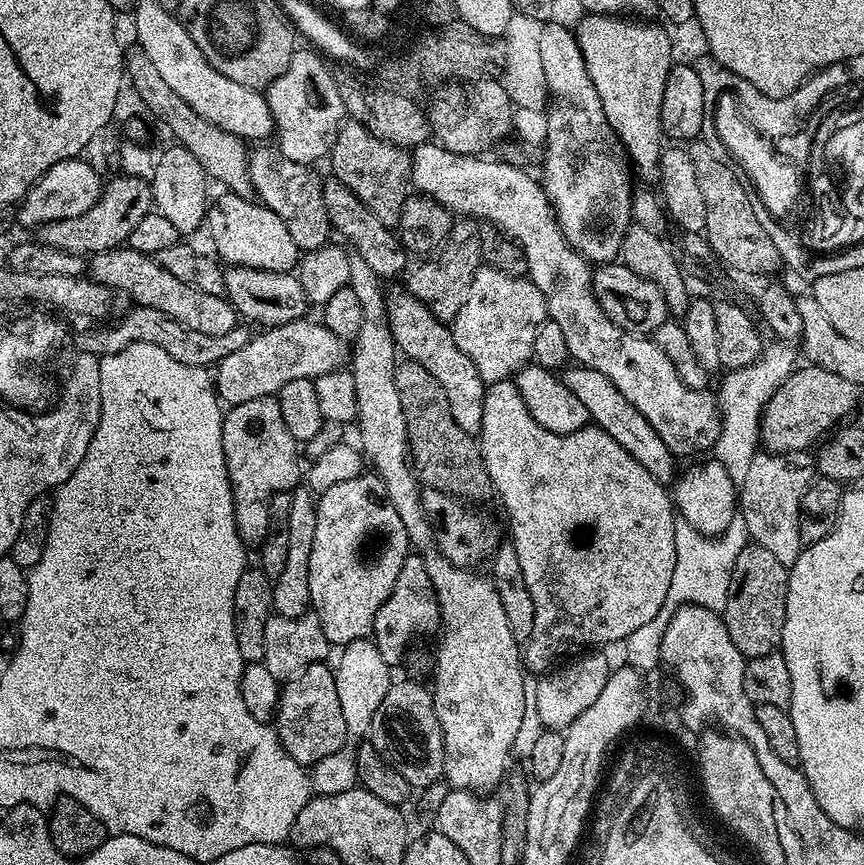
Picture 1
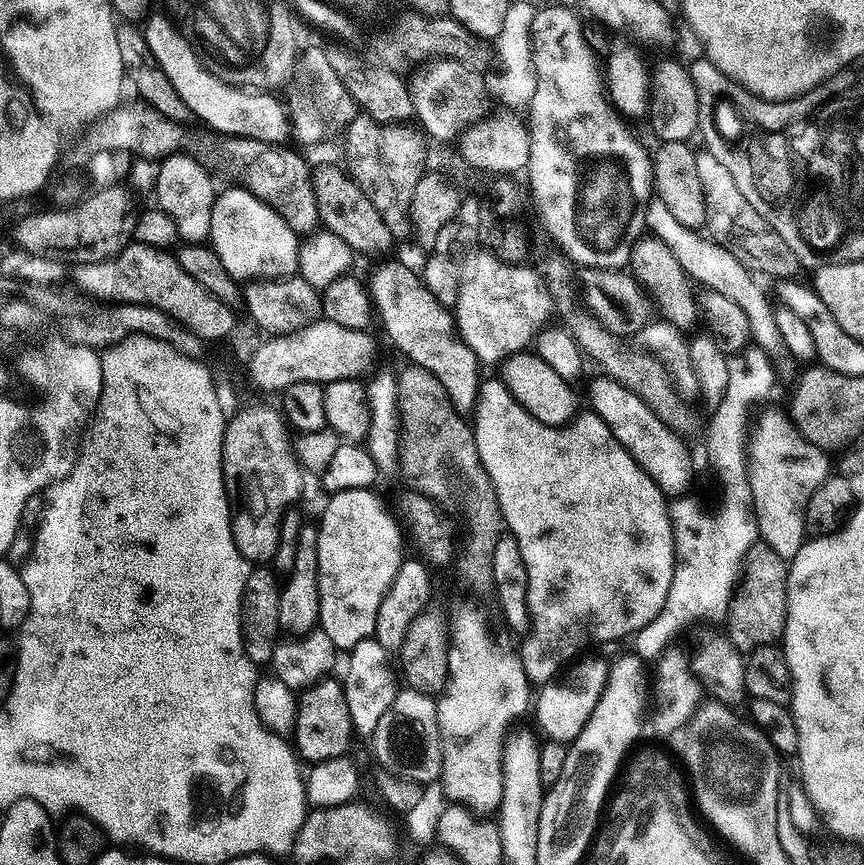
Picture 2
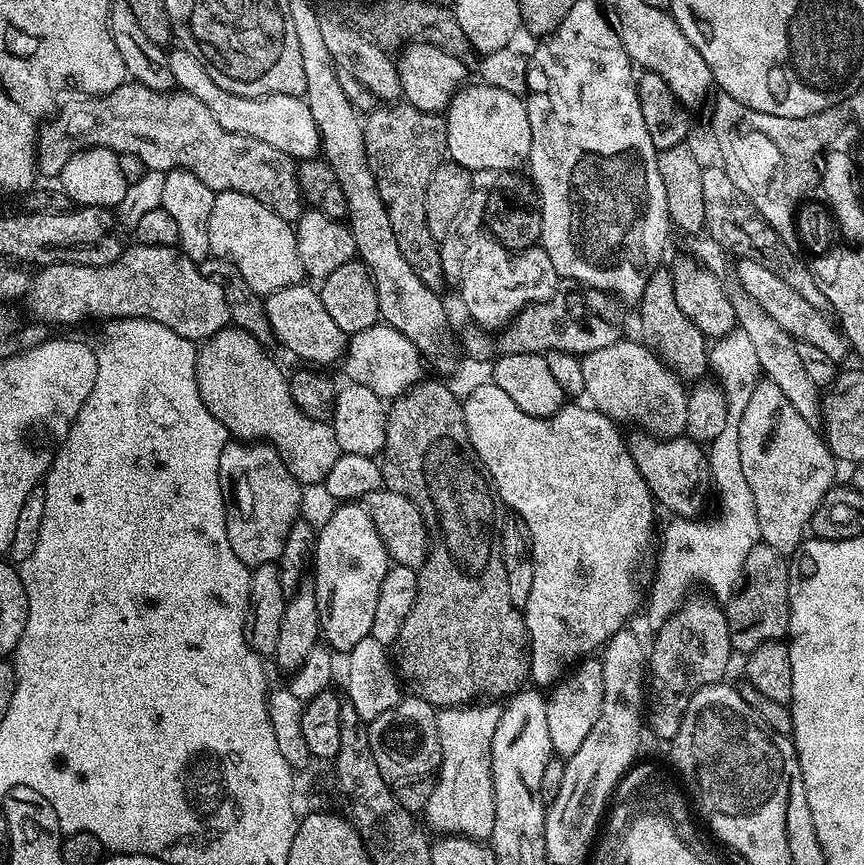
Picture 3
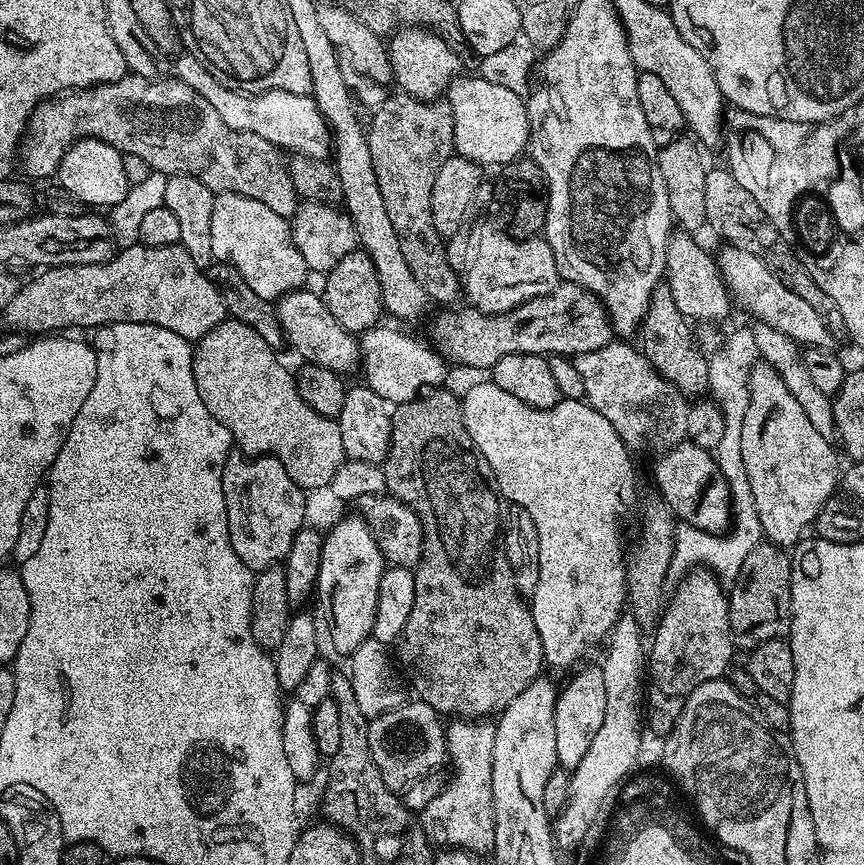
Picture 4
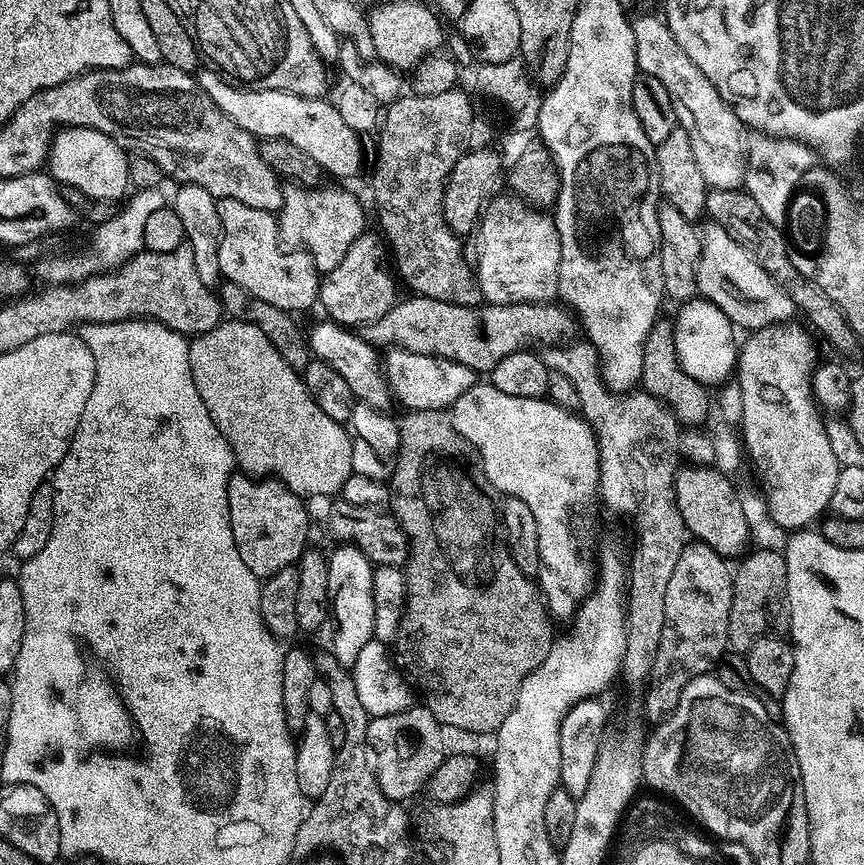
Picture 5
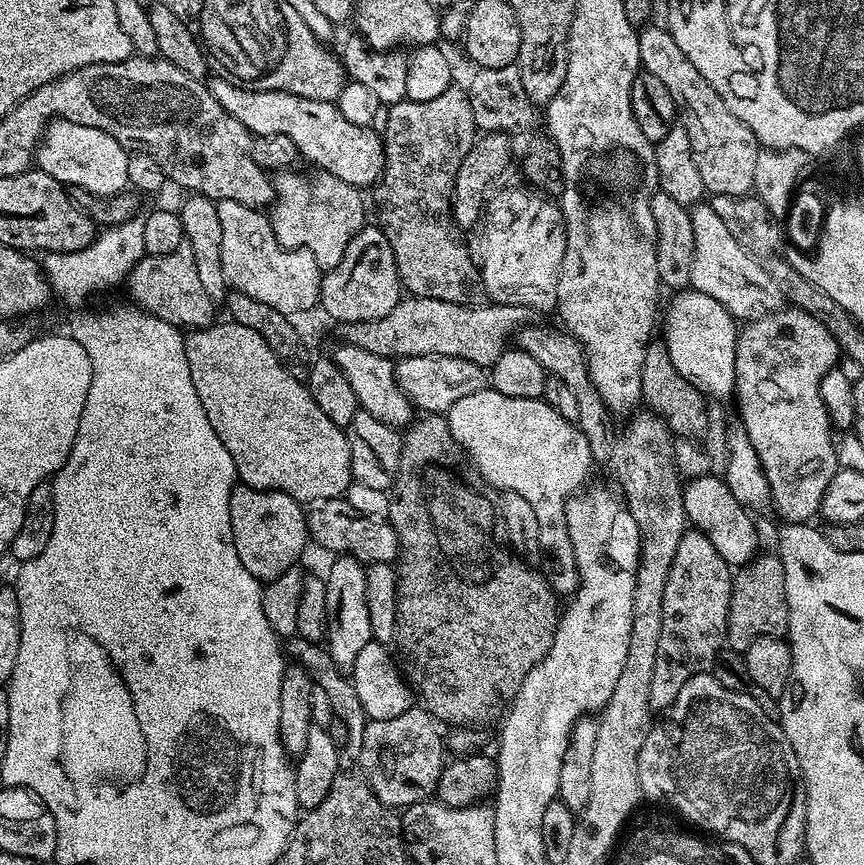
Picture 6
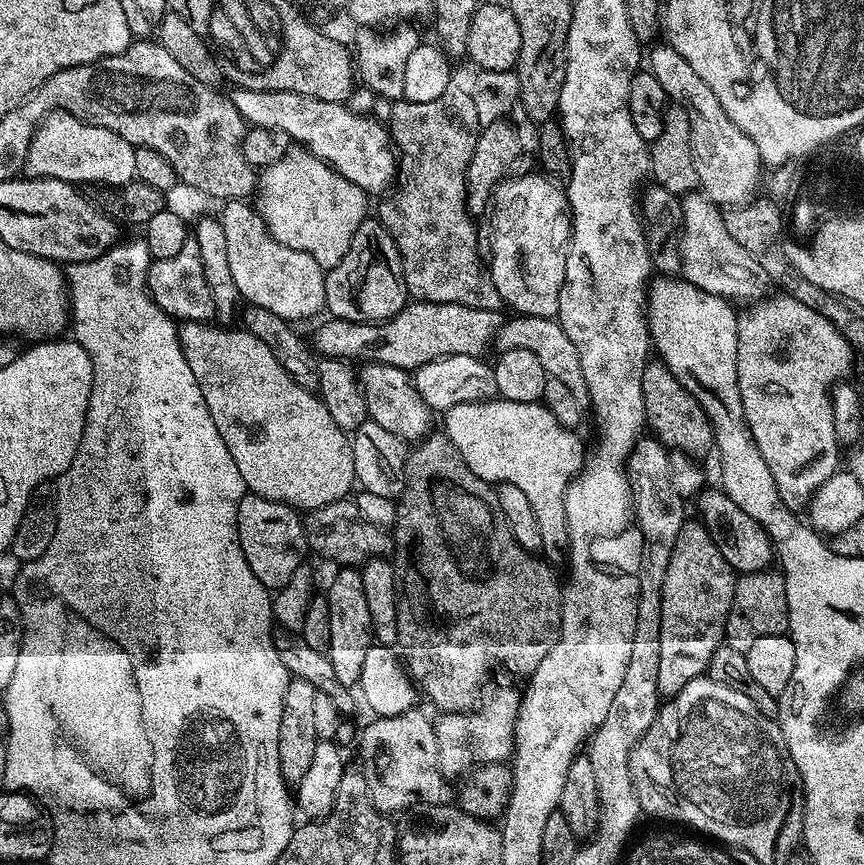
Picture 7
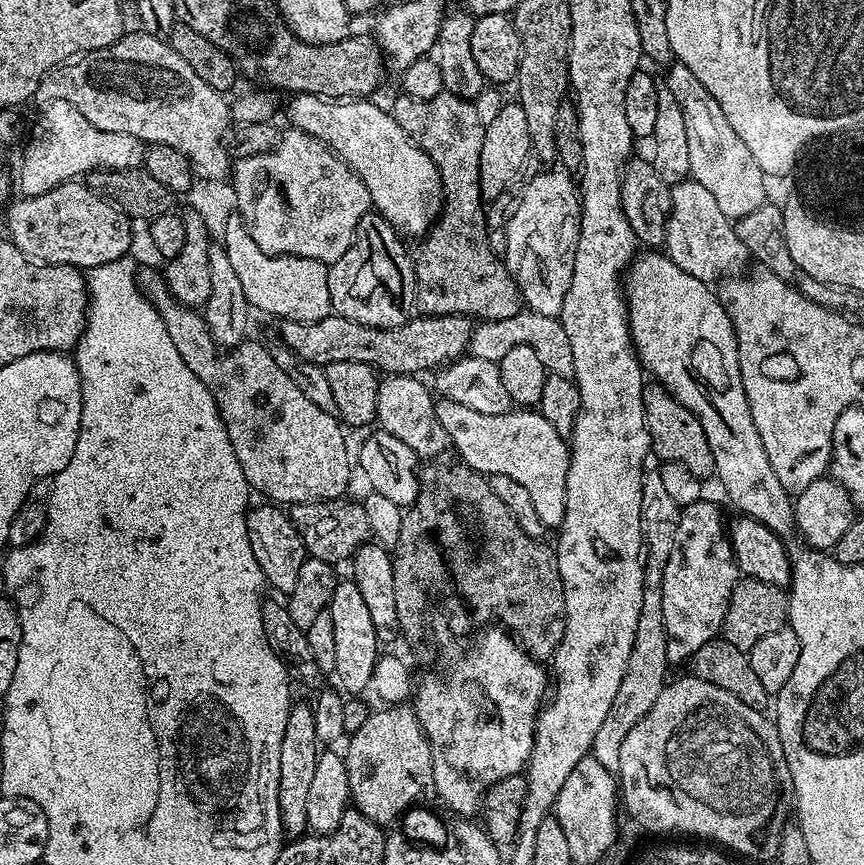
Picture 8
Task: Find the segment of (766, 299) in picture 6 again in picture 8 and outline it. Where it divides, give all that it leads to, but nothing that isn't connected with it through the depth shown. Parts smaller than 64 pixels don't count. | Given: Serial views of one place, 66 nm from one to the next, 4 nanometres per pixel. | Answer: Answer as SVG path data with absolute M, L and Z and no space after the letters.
M689 178L673 185L670 191L671 214L664 235L664 250L674 264L707 284L739 273L749 261L748 251L738 238L733 221L719 209L710 190Z

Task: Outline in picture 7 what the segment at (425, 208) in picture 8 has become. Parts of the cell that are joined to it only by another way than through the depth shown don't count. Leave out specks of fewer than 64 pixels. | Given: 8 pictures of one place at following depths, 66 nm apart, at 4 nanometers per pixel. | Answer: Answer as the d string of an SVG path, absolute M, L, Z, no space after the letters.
M236 88L233 93L232 104L251 127L286 130L289 141L303 146L320 160L327 160L365 192L380 192L395 178L398 156L393 151L389 129L379 119L371 120L360 112L351 112L347 103L322 102L306 94L251 92L248 88Z

